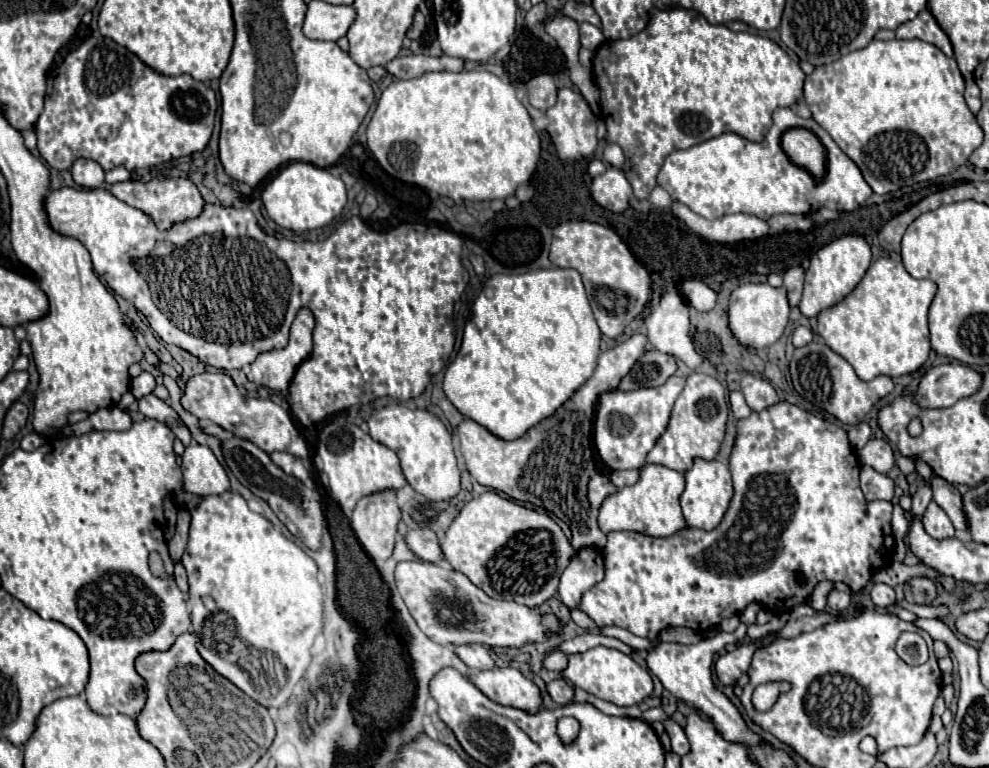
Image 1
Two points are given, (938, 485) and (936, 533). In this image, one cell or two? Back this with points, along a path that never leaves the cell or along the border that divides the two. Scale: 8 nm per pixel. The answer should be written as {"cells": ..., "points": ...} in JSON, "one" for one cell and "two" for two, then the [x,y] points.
{"cells":"two","points":[[932,500],[941,509],[943,509],[943,511],[947,514],[947,517],[949,517],[951,523],[953,524],[953,527],[956,530]]}

